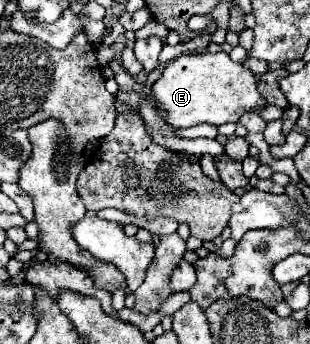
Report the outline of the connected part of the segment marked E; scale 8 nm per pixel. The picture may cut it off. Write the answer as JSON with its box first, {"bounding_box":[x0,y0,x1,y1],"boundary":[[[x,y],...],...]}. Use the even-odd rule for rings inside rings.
{"bounding_box":[150,52,266,128],"boundary":[[[226,52],[182,54],[174,58],[152,84],[150,96],[166,112],[164,118],[174,128],[192,128],[198,124],[220,126],[236,122],[248,110],[260,110],[260,100],[266,106],[266,100],[256,90],[256,76],[242,64],[232,62]]]}

